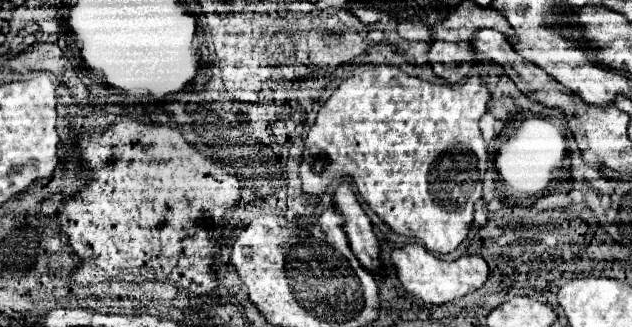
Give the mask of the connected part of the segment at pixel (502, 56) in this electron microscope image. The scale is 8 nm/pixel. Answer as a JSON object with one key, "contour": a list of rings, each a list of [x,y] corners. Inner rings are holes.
{"contour":[[[480,29],[476,31],[472,39],[472,49],[482,61],[492,61],[504,65],[506,73],[510,77],[520,77],[520,69],[526,63],[518,57],[518,53],[512,49],[512,45],[506,41],[506,37],[492,29]]]}

